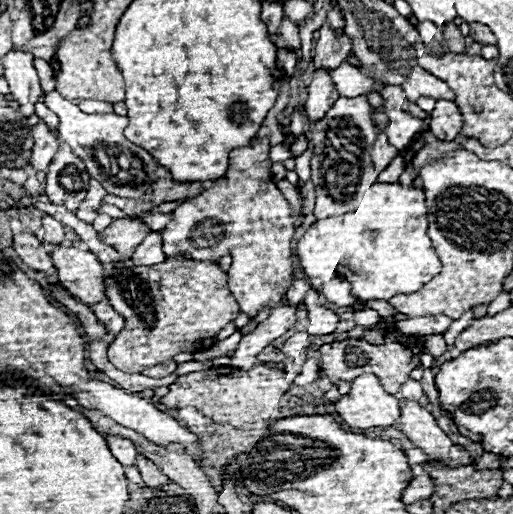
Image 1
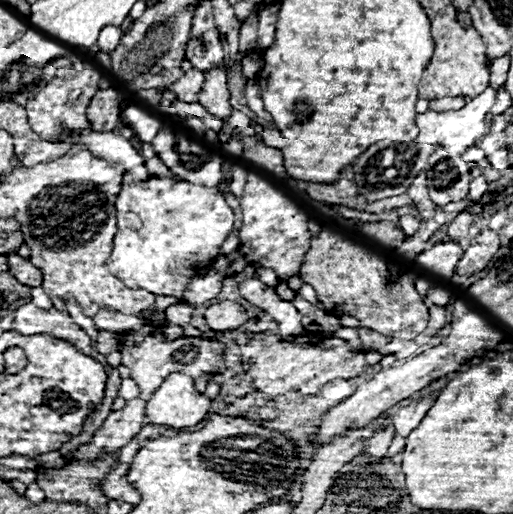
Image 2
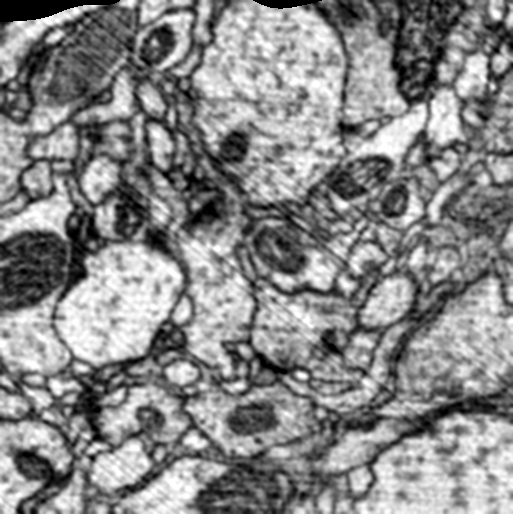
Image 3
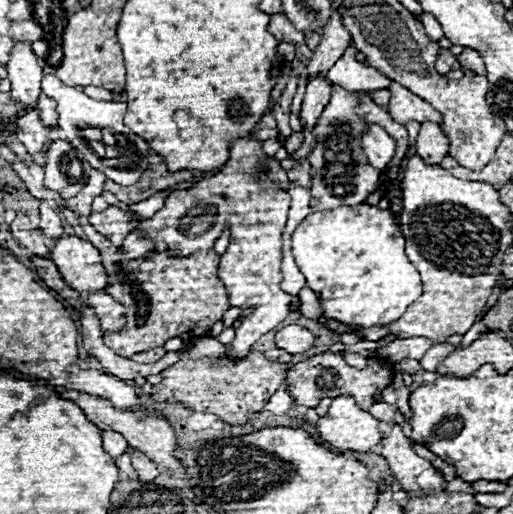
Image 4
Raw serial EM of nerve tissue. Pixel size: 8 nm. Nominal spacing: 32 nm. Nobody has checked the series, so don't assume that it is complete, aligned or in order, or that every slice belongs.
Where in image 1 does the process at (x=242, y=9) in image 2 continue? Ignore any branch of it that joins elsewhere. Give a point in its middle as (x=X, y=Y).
(x=299, y=10)

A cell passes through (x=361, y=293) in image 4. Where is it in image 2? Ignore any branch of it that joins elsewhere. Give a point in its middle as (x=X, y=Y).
(x=167, y=232)

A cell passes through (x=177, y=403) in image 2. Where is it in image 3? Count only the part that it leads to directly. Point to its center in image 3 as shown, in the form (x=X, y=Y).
(x=126, y=465)

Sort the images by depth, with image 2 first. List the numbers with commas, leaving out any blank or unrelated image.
2, 1, 4, 3

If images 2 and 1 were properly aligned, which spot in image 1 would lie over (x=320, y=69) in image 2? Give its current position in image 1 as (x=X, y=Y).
(x=221, y=70)

